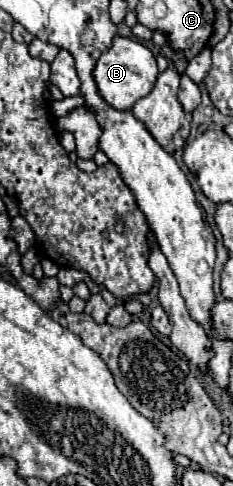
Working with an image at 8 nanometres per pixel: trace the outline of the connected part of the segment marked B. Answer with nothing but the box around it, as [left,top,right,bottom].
[92,36,158,112]

